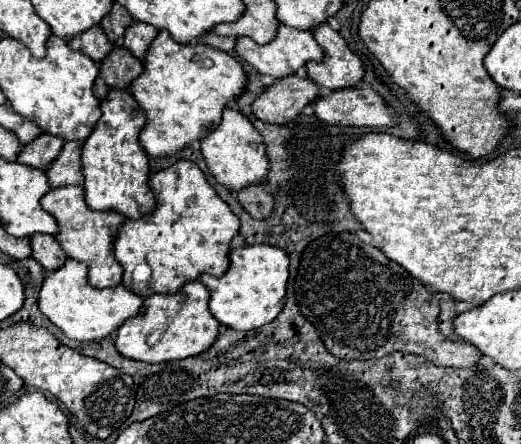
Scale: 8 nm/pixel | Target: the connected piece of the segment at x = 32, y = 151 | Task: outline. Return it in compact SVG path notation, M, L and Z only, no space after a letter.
M42 133L34 141L30 141L30 145L22 147L22 151L18 153L18 161L36 169L46 169L56 159L62 145L64 145L62 137Z

